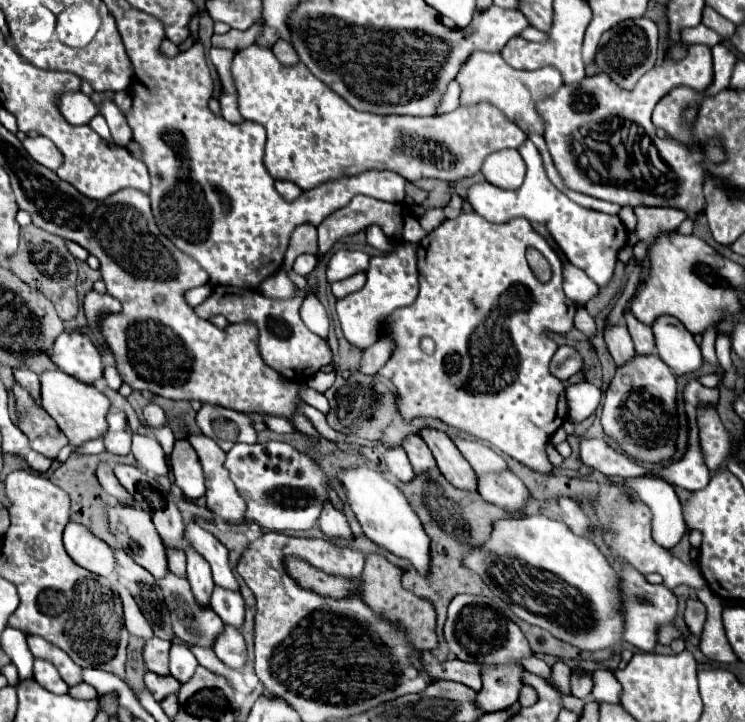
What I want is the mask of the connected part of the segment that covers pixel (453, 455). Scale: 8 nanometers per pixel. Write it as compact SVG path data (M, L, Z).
M422 428L420 438L430 448L440 472L460 490L476 490L476 472L470 464L462 458L462 454L454 448L448 434L434 430L434 428Z

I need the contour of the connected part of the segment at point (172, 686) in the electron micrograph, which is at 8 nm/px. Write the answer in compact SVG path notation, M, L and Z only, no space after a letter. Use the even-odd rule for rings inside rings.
M146 672L144 682L146 682L146 688L152 692L152 696L158 702L164 700L168 694L180 690L180 682L174 676L158 676L154 672Z

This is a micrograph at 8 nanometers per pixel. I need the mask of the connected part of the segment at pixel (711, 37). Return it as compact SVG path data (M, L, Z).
M702 23L693 28L686 28L682 32L682 38L690 44L706 44L706 46L716 46L720 42L724 42L724 38L720 34L716 34L714 30L704 26Z

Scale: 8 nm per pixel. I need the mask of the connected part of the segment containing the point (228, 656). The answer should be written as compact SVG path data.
M226 624L214 642L214 652L226 666L230 666L234 670L242 668L246 662L246 656L248 656L242 632L238 628L232 628Z

